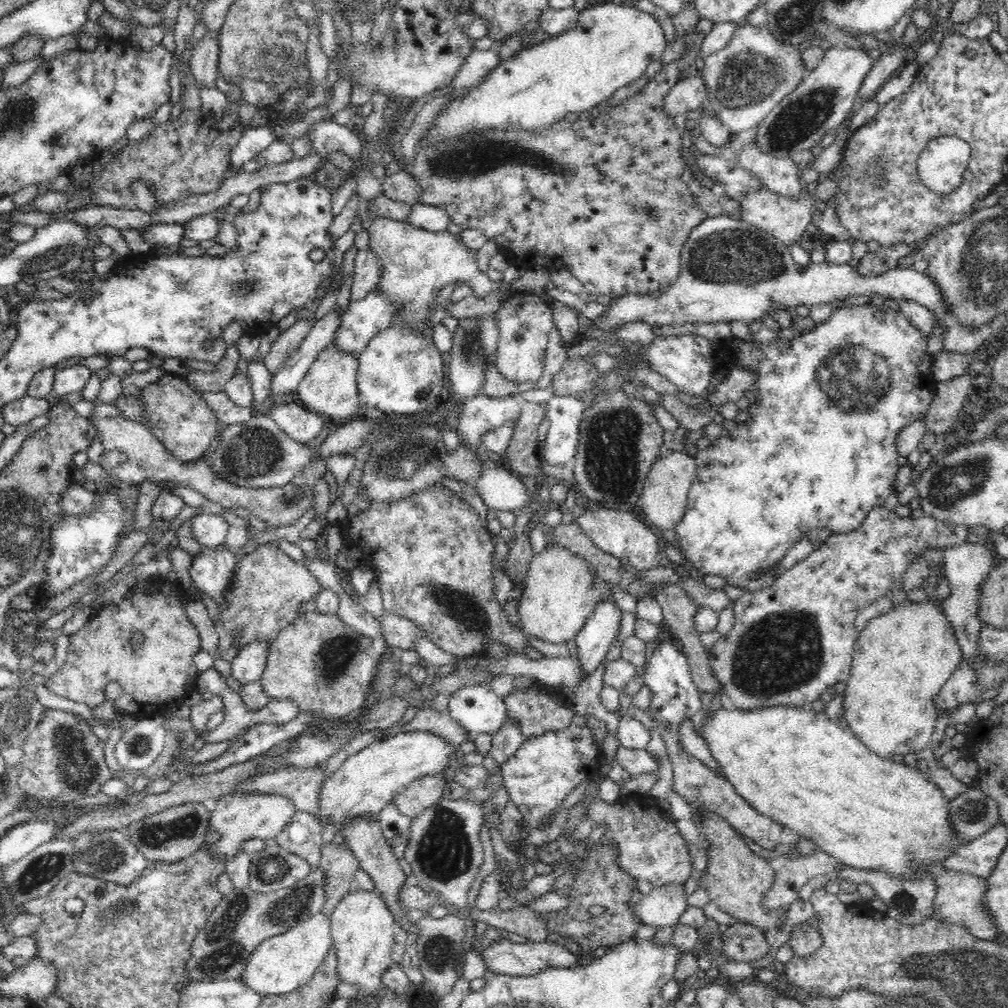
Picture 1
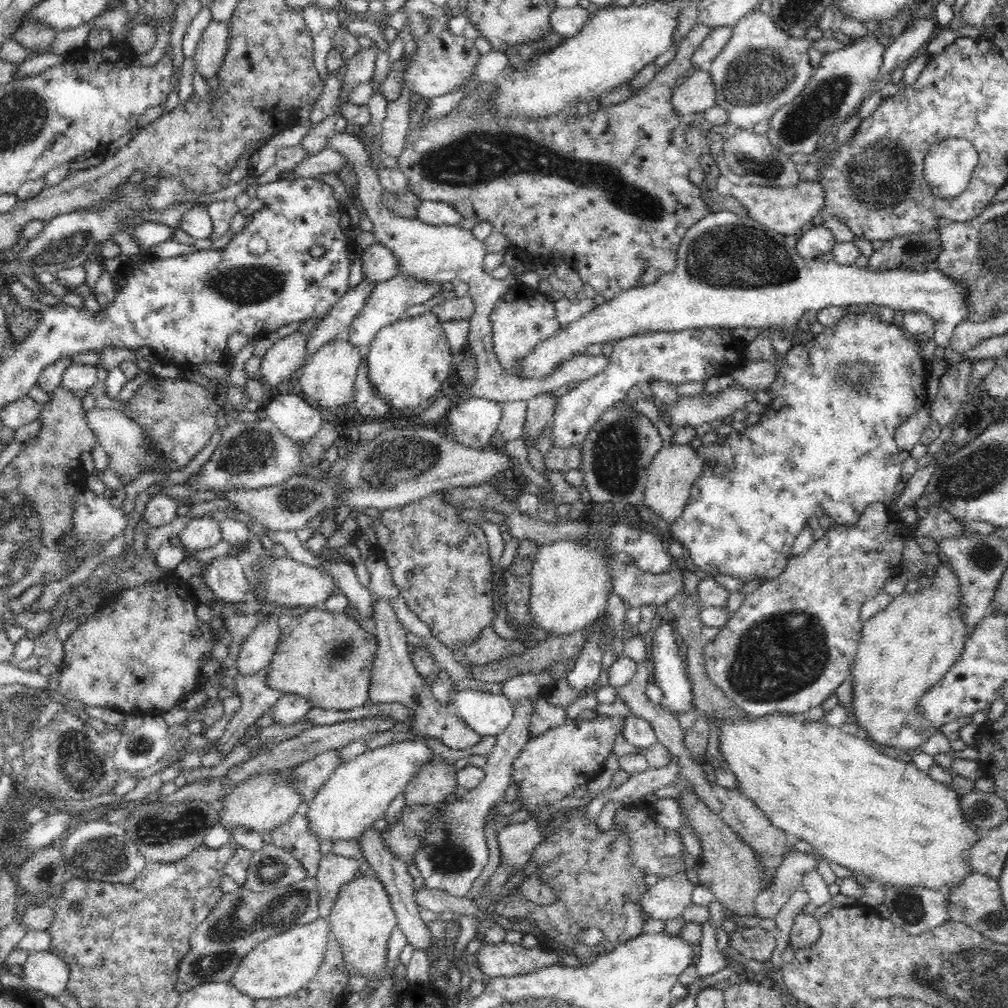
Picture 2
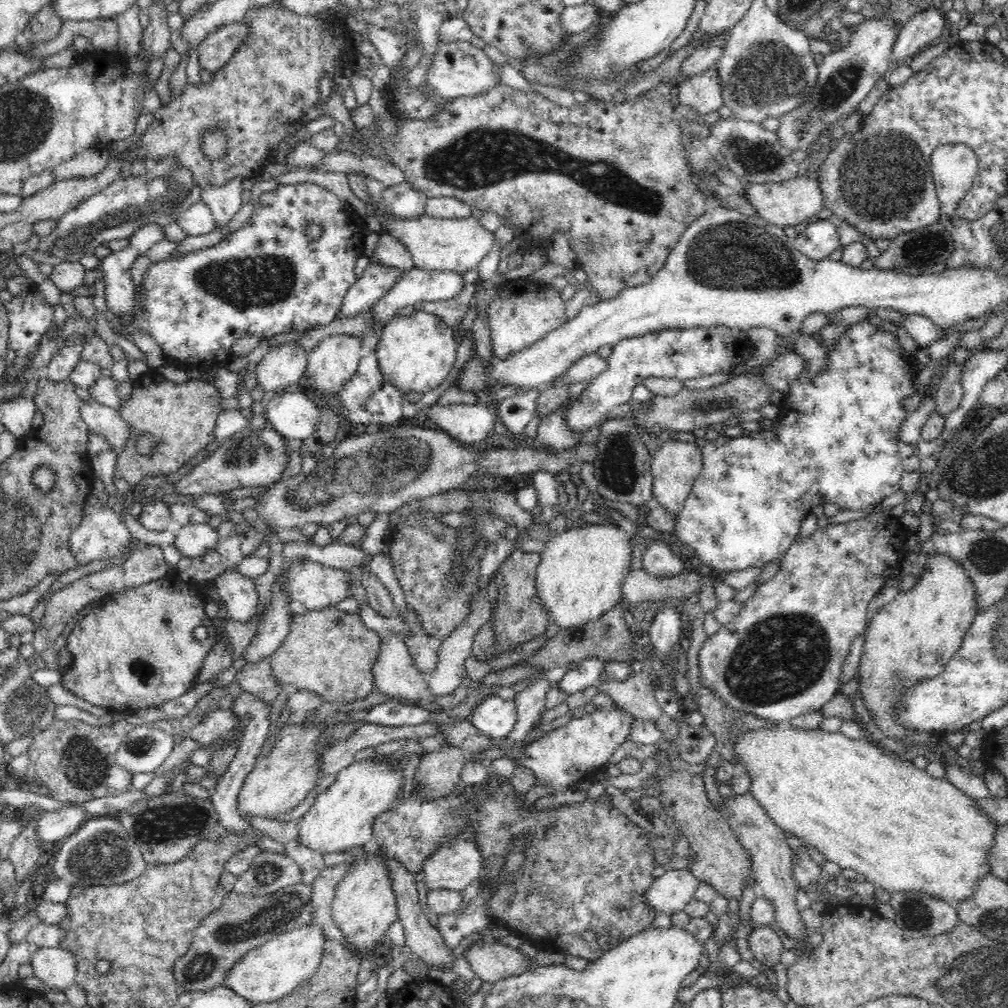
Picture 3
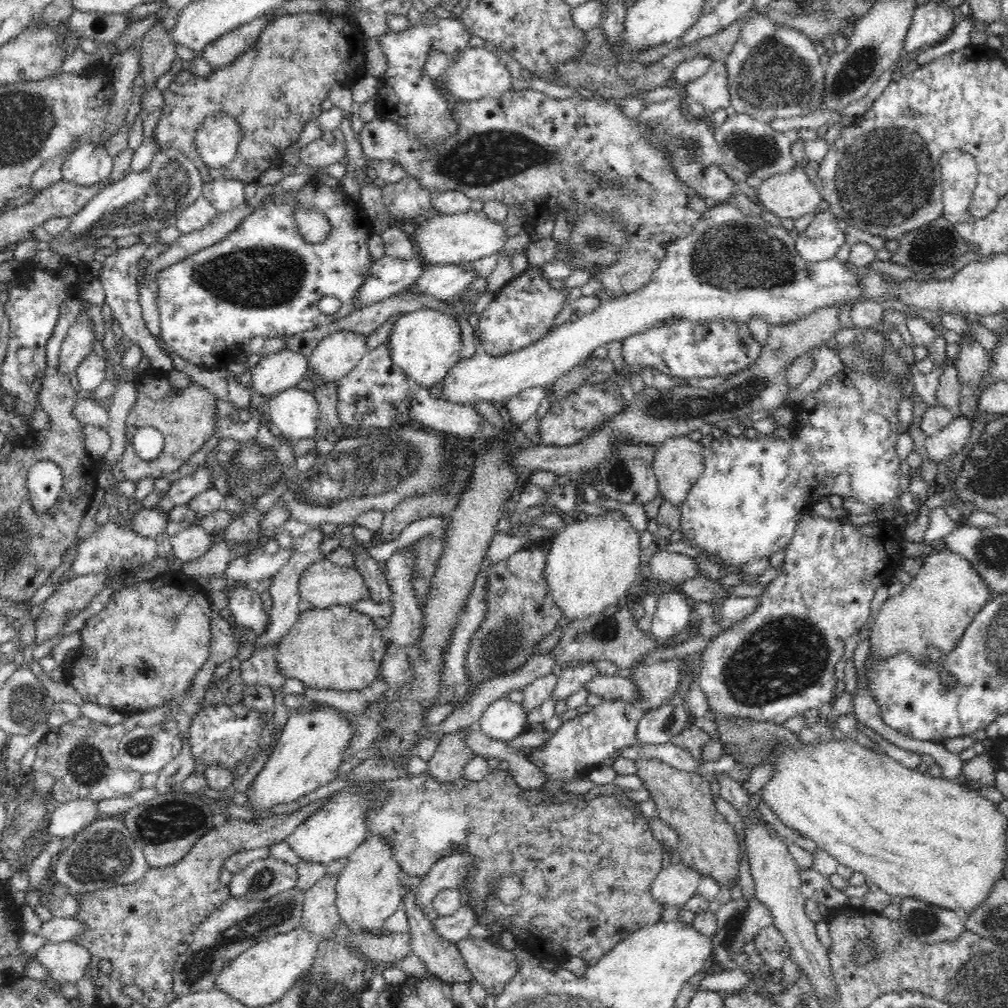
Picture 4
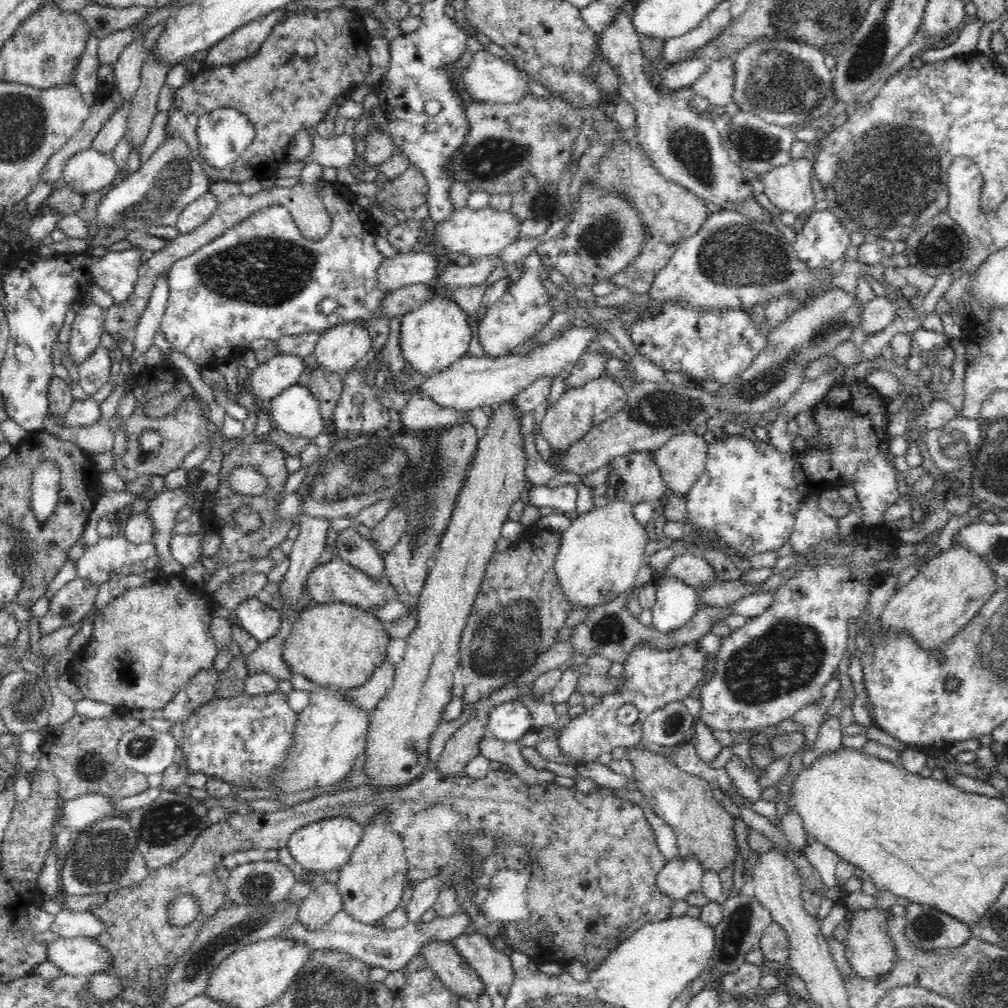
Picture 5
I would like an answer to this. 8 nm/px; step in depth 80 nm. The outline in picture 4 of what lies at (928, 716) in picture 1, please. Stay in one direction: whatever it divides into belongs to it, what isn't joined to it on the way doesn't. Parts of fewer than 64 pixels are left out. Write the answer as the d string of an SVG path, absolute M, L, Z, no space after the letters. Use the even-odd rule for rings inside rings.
M948 550L932 552L924 559L924 564L919 571L913 575L911 583L904 586L899 594L883 602L875 619L871 619L869 656L888 659L901 651L906 651L910 659L920 663L922 667L940 670L943 661L958 645L958 640L964 636L966 627L970 626L976 613L989 600L989 594L989 588L966 557Z

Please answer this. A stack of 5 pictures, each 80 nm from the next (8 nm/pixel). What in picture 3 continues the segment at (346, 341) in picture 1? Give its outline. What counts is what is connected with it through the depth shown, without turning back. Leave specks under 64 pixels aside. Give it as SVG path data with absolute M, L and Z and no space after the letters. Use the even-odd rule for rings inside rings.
M410 269L406 271L392 286L378 299L378 302L372 306L372 321L374 326L369 330L376 330L379 326L387 321L392 321L396 318L397 312L408 306L414 307L420 302L437 302L445 301L458 296L458 293L463 288L463 279L461 274L456 274L450 270L420 270Z

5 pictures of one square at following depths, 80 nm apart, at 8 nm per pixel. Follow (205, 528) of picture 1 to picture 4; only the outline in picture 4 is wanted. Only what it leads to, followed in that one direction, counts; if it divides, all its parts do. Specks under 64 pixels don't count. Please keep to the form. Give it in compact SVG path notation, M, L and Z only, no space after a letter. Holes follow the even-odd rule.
M192 525L168 538L176 560L188 562L204 556L212 546L214 534L206 532L201 525Z

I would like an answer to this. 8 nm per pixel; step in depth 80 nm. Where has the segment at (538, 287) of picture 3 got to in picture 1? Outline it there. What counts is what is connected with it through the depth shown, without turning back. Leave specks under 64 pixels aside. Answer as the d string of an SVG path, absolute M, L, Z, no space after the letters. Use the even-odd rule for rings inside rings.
M514 293L511 302L505 304L496 313L499 321L500 342L496 350L495 365L506 380L517 382L537 382L544 370L544 358L548 335L554 327L552 306L540 299L538 295Z

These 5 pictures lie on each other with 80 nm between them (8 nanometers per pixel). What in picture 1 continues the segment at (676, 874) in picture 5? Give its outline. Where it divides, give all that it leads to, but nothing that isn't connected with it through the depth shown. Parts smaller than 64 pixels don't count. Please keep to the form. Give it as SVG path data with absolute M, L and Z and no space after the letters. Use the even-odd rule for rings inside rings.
M666 884L658 886L643 895L634 907L634 916L639 923L648 926L673 927L679 923L679 918L689 907L682 884Z

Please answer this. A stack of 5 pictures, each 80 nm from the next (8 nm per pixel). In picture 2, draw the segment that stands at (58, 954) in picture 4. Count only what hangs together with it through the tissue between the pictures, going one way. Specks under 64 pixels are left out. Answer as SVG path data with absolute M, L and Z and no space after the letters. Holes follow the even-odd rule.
M49 950L30 953L28 960L21 967L21 978L24 981L24 986L18 991L27 991L30 996L32 996L32 992L44 992L47 996L56 998L66 990L69 979L68 965L65 964L65 960L52 954Z

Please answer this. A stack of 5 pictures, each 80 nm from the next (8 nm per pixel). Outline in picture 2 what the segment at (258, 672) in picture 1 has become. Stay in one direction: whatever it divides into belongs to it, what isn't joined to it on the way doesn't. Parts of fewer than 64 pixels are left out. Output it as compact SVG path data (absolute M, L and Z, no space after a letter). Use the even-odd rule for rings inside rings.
M275 614L261 618L241 645L235 667L242 676L253 676L269 666L281 635L280 618Z

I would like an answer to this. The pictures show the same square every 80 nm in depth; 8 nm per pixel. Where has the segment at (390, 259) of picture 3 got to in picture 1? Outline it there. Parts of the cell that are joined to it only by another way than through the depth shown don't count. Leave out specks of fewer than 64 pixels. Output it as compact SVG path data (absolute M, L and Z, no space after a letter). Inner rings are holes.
M368 248L356 254L353 272L349 298L352 301L357 301L364 298L368 292L372 292L375 288L383 273L383 266L381 266L381 260L376 257L376 253Z

